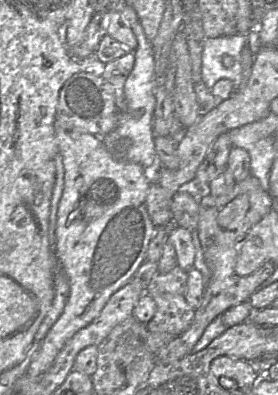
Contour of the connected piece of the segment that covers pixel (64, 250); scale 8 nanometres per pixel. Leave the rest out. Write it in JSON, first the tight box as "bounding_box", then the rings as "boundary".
{"bounding_box":[25,125,158,378],"boundary":[[[59,125],[55,126],[55,137],[65,173],[53,251],[57,268],[68,278],[70,293],[62,314],[28,365],[25,375],[33,378],[45,373],[68,340],[89,325],[109,298],[133,278],[158,230],[146,207],[151,170],[115,159],[101,137],[67,131]]]}

